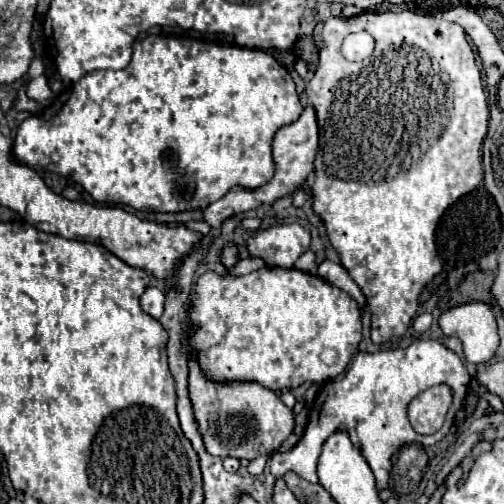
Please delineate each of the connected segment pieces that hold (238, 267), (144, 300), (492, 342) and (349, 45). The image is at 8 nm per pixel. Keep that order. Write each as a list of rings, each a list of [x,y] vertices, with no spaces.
[[[242,257],[242,259],[238,259],[238,263],[228,271],[228,275],[232,275],[232,277],[238,277],[238,275],[248,275],[252,269],[256,271],[258,267],[262,267],[264,265],[264,261],[262,259],[250,259],[250,257]]]
[[[148,287],[144,291],[144,295],[140,297],[140,305],[148,315],[158,319],[162,315],[162,311],[164,311],[164,299],[166,299],[164,291],[160,291],[158,287]]]
[[[466,303],[444,311],[438,319],[444,335],[460,337],[470,363],[488,361],[498,347],[498,331],[492,309],[484,303]]]
[[[368,33],[348,35],[342,43],[342,54],[349,61],[362,61],[374,49],[374,41]]]

